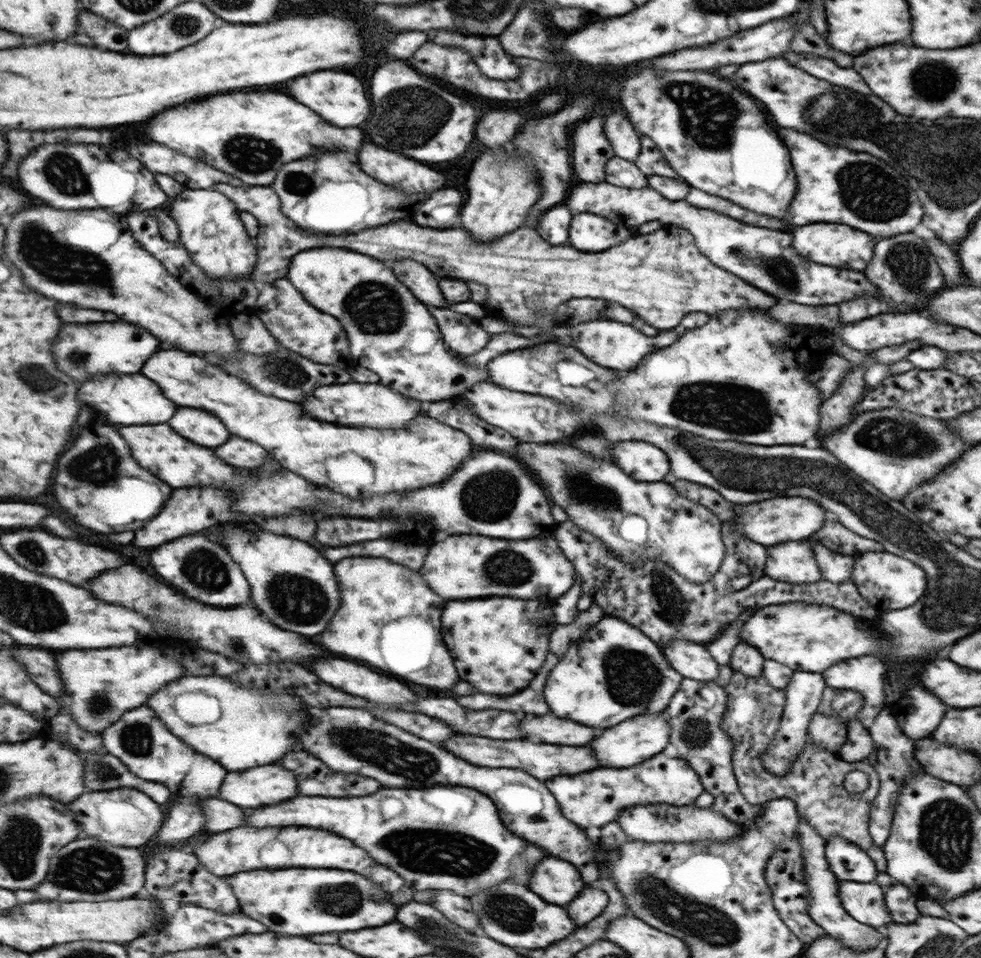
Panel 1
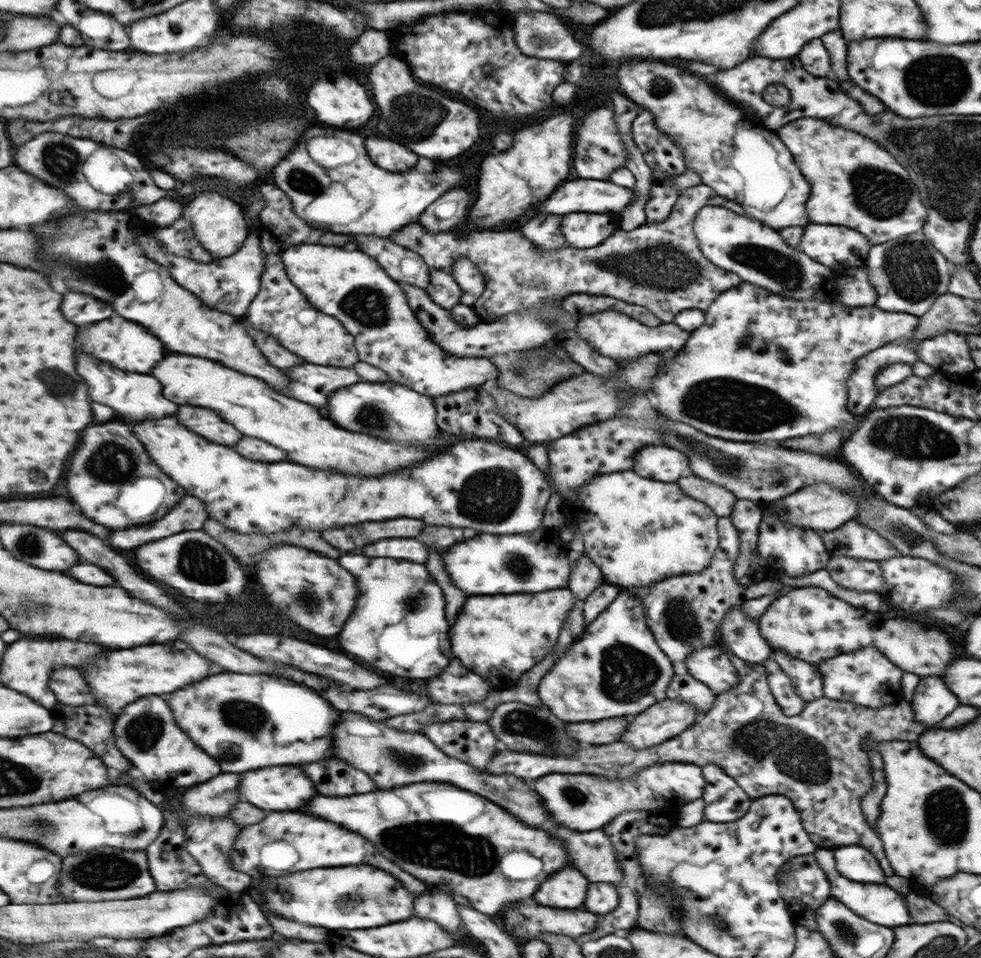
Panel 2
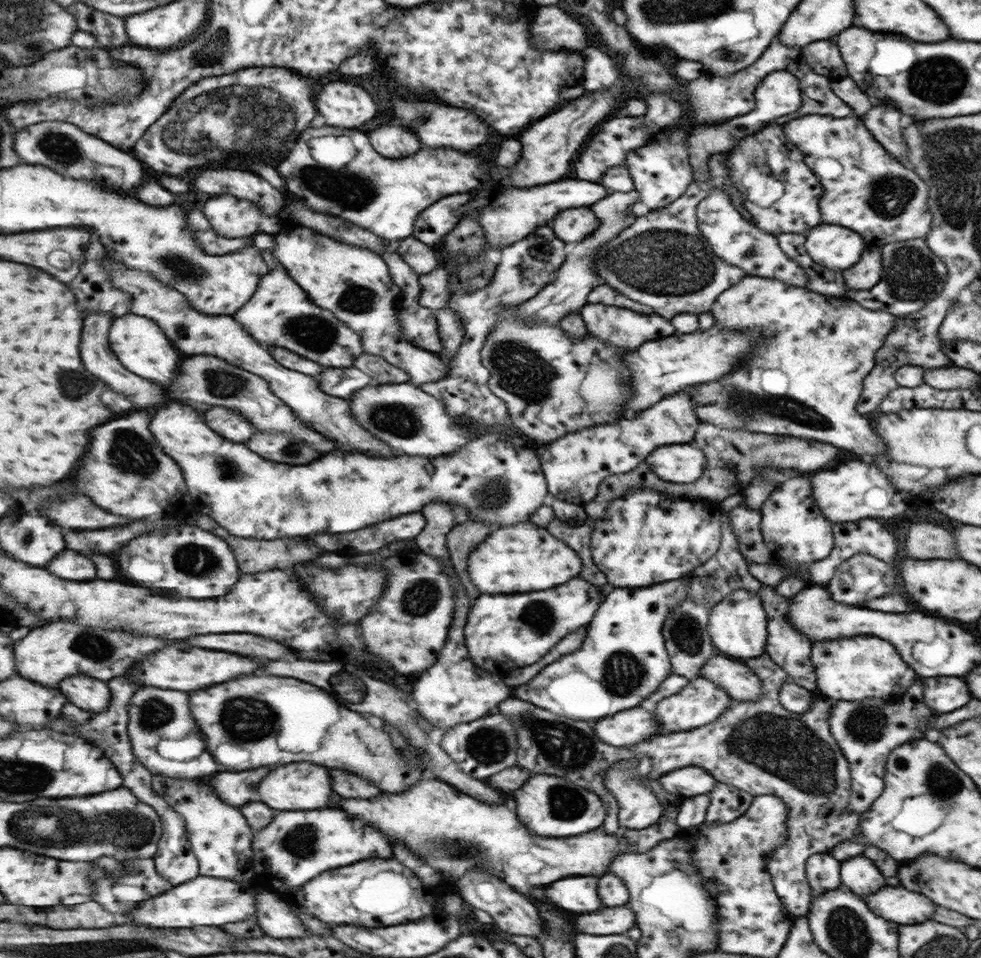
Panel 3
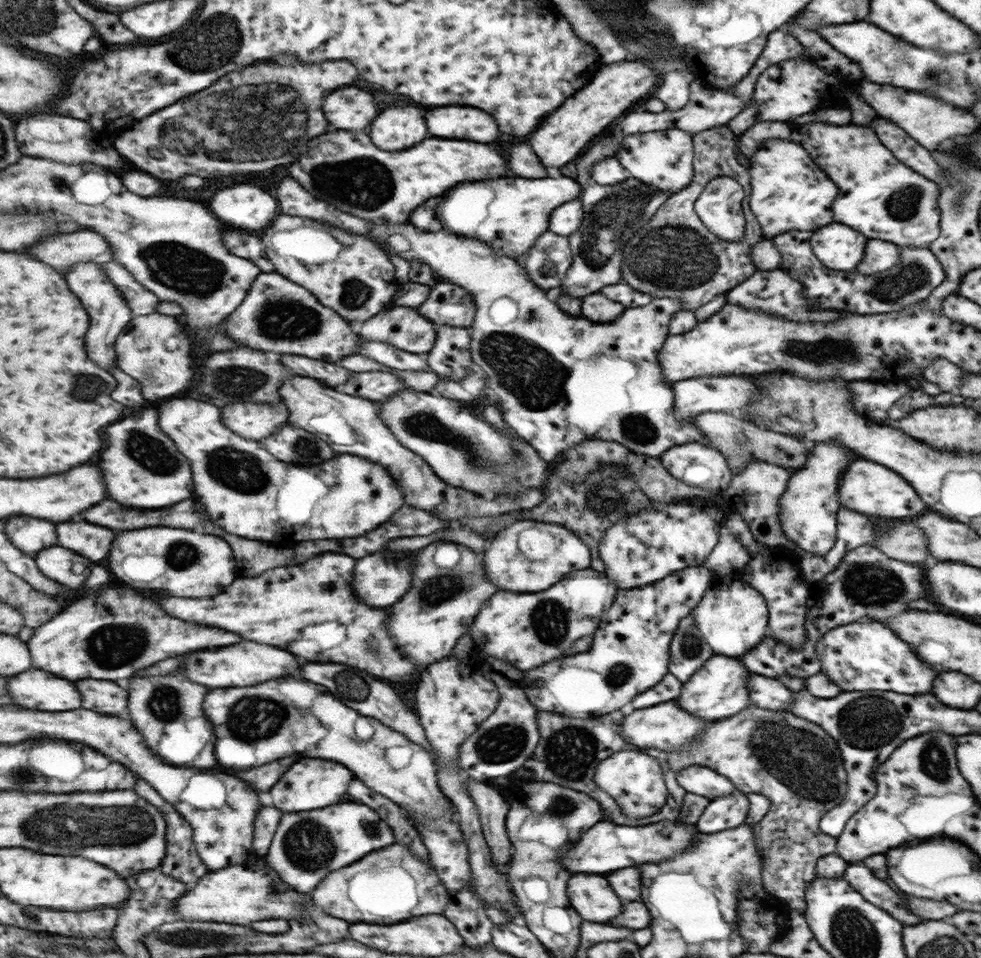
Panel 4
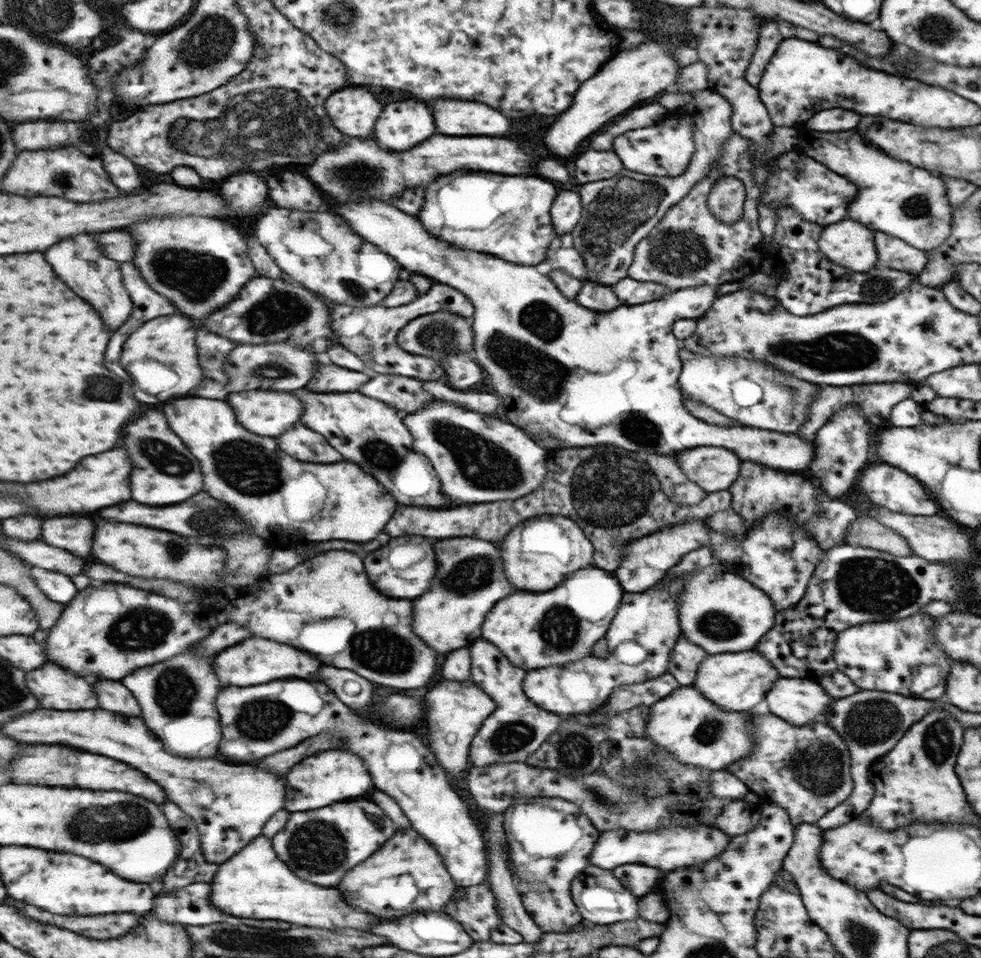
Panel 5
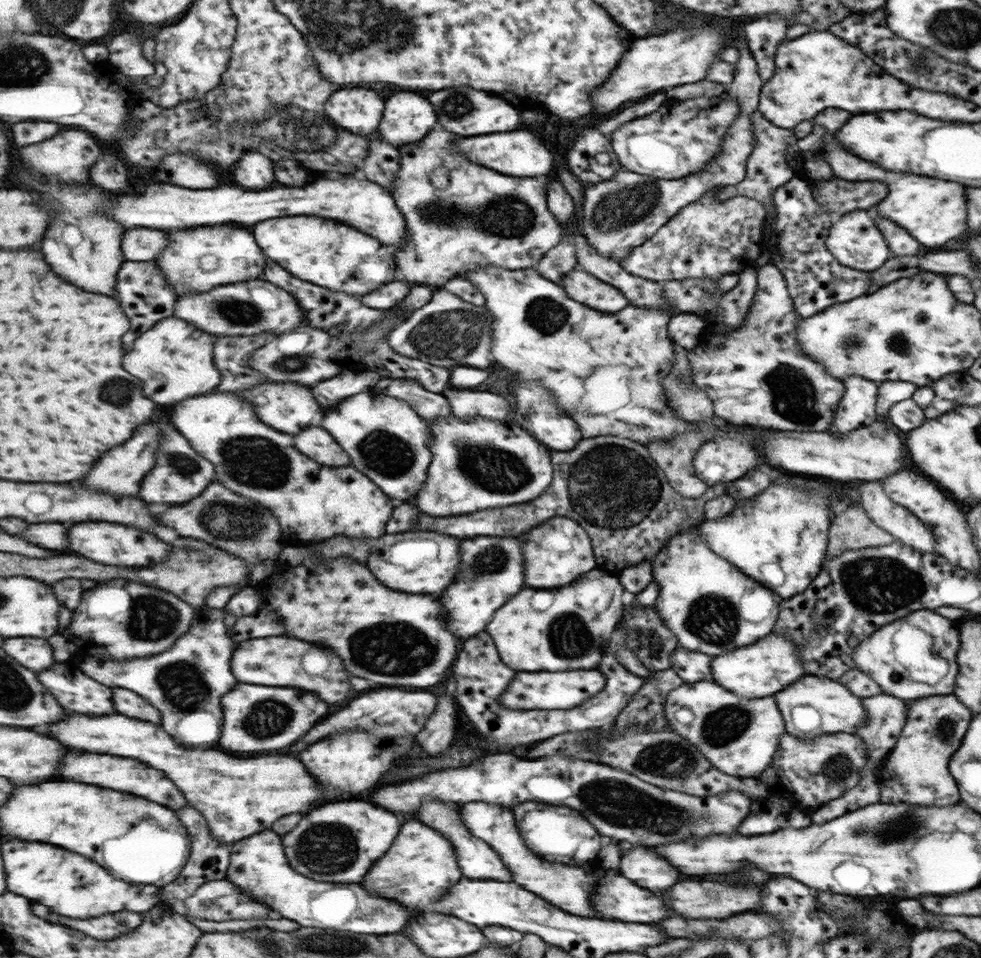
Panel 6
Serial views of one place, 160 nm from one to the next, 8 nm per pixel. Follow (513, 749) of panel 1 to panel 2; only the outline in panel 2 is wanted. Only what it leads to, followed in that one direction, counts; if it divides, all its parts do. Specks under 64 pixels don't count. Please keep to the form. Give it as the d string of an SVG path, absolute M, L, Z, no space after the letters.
M727 650L725 652L739 672L737 686L719 694L719 700L714 700L715 708L710 708L711 712L705 712L681 734L674 736L673 739L666 740L665 743L658 744L657 747L635 750L629 744L622 742L609 743L607 746L591 745L587 750L577 750L571 758L543 756L543 754L533 756L533 754L505 749L499 751L492 758L486 770L494 775L517 775L522 778L524 783L531 784L535 779L551 773L588 774L610 779L630 779L631 775L637 774L642 768L654 764L683 763L696 764L698 767L716 764L717 767L722 768L723 772L727 772L727 776L735 776L735 780L739 780L739 784L743 784L743 788L747 788L747 796L751 796L751 799L767 795L786 796L795 807L795 812L799 816L804 831L817 849L857 845L868 850L877 859L885 877L894 874L890 867L890 861L882 849L881 838L867 823L865 814L862 813L861 809L862 796L874 786L867 752L861 748L862 738L873 736L878 740L915 741L922 732L932 727L925 726L913 718L911 705L907 701L875 709L852 702L831 700L823 696L806 703L798 715L787 718L787 715L781 712L781 706L777 704L770 692L765 666L762 663L747 663L744 660L739 660Z

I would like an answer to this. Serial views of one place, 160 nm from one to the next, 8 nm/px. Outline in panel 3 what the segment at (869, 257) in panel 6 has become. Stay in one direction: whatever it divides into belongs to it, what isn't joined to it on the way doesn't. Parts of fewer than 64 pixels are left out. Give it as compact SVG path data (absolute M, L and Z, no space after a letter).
M819 224L805 234L803 246L813 262L839 273L853 267L868 244L863 244L862 237L847 228Z

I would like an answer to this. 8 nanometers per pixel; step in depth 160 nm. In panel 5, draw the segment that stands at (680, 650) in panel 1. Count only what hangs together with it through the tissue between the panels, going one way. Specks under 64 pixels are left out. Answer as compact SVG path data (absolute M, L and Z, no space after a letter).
M794 677L779 678L765 694L768 712L795 726L825 720L834 700L817 681Z

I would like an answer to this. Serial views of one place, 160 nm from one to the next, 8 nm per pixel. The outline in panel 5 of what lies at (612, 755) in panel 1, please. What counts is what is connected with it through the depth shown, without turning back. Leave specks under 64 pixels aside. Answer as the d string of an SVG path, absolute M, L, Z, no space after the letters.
M753 650L741 652L723 652L721 656L707 656L699 663L697 674L692 686L707 697L719 708L731 712L745 712L751 710L758 701L765 698L765 694L781 674L762 653Z

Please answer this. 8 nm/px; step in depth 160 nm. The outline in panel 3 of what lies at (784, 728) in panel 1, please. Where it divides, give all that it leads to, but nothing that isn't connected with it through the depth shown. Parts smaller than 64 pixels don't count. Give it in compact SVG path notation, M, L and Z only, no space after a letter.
M760 583L760 589L756 593L765 611L769 617L769 622L766 623L767 632L769 633L766 638L765 654L770 656L770 659L779 666L779 668L786 670L787 676L790 681L795 680L795 684L798 684L801 688L805 688L809 691L817 691L817 674L814 673L814 665L810 661L810 650L812 643L808 638L801 634L801 629L797 629L794 623L791 623L789 619L789 611L794 598L783 598L779 595L775 595L774 586L769 584Z

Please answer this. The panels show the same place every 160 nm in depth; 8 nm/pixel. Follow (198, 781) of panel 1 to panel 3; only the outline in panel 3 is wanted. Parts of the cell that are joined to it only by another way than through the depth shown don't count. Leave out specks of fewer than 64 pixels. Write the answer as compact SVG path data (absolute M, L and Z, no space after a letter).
M143 688L131 698L131 706L135 710L129 710L129 736L133 744L133 752L139 756L139 760L155 774L163 774L171 778L203 778L209 774L219 772L217 758L207 752L206 734L199 728L194 719L193 708L189 704L189 692L177 692L177 690L161 690L161 688Z

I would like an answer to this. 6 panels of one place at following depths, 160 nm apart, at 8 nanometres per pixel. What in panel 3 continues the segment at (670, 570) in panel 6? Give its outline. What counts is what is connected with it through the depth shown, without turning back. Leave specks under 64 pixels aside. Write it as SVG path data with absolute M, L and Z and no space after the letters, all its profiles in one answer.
M741 589L734 590L710 609L708 635L715 648L732 660L755 658L765 654L766 638L769 634L767 622L769 617L757 594Z

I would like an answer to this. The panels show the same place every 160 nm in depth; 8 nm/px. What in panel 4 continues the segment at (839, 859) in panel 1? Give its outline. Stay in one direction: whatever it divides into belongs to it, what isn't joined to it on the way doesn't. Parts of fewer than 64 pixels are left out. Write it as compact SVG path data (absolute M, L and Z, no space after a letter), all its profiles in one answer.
M864 862L861 866L855 863L848 864L841 878L846 880L847 884L867 902L884 910L901 924L913 926L921 922L917 916L907 912L908 908L905 908L902 900L895 896L894 890L890 889L881 879L875 878Z

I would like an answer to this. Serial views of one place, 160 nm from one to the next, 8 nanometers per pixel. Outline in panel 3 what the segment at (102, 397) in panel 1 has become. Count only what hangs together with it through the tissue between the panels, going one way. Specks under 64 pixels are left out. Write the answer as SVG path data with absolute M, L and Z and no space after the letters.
M91 314L87 318L87 328L83 330L83 362L87 364L87 370L91 374L95 374L97 378L101 378L115 392L125 394L137 408L155 408L155 406L165 404L167 400L165 400L165 390L163 390L161 384L155 384L153 380L141 378L133 372L129 372L117 360L118 356L114 349L109 346L109 328L111 328L113 320L115 320L115 316L111 316L111 314Z

